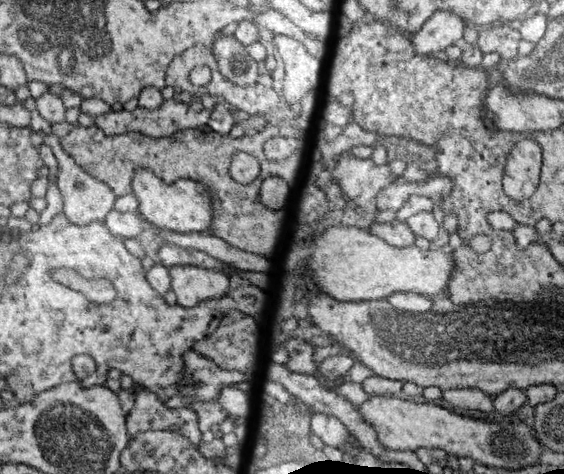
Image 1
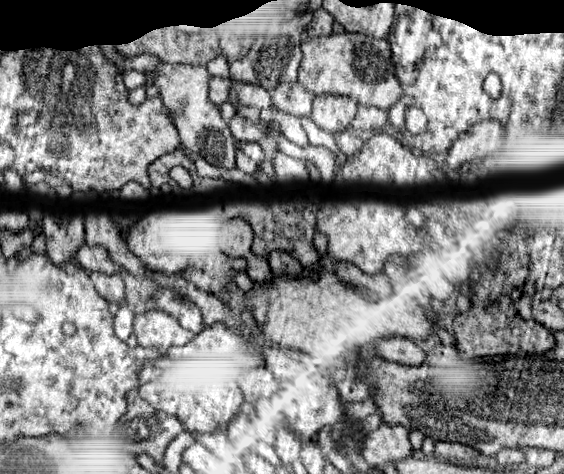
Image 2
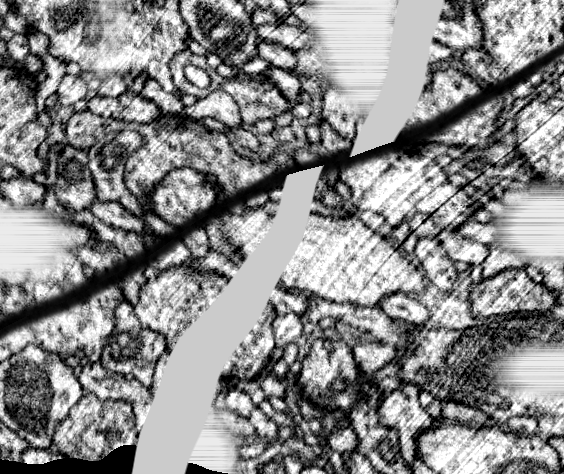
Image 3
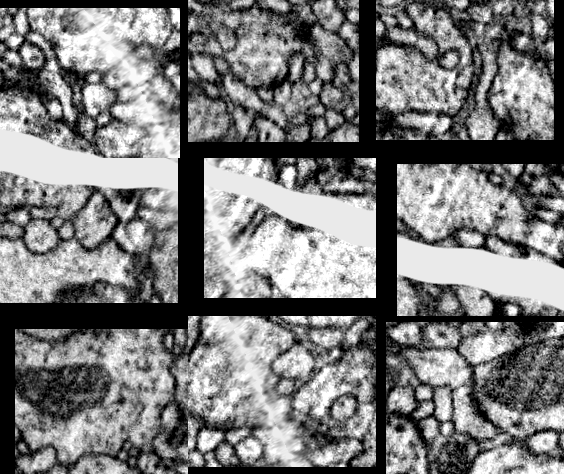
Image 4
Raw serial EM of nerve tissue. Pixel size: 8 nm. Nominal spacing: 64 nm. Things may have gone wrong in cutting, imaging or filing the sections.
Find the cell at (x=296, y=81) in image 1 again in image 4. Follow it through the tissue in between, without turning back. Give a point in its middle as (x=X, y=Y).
(x=342, y=73)

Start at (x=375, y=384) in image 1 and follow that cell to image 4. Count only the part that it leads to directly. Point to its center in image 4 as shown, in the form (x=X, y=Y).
(x=429, y=428)

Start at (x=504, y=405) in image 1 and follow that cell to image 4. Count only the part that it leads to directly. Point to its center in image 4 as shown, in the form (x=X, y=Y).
(x=543, y=444)

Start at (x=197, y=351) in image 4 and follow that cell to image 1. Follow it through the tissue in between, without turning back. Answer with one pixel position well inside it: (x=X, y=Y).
(x=238, y=345)

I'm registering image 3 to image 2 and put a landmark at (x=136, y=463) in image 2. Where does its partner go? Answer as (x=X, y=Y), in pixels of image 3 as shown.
(x=127, y=381)

